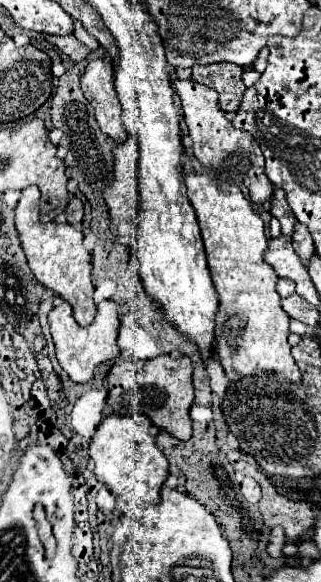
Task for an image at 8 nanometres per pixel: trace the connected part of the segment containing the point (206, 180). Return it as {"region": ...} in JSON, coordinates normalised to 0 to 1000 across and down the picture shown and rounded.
{"region":[[[570,297],[583,314],[583,338],[589,349],[607,359],[626,407],[645,435],[645,455],[657,466],[657,479],[670,486],[670,497],[682,503],[682,534],[676,534],[676,610],[682,620],[720,655],[745,655],[788,641],[863,641],[900,651],[907,658],[931,658],[938,641],[919,627],[919,617],[907,613],[907,593],[894,586],[900,579],[900,541],[869,524],[875,510],[857,500],[863,473],[844,466],[844,459],[826,459],[819,452],[819,431],[832,428],[832,407],[819,393],[819,376],[807,366],[782,356],[782,349],[757,338],[751,325],[738,318],[720,318],[707,311],[676,311],[664,297]]]}

